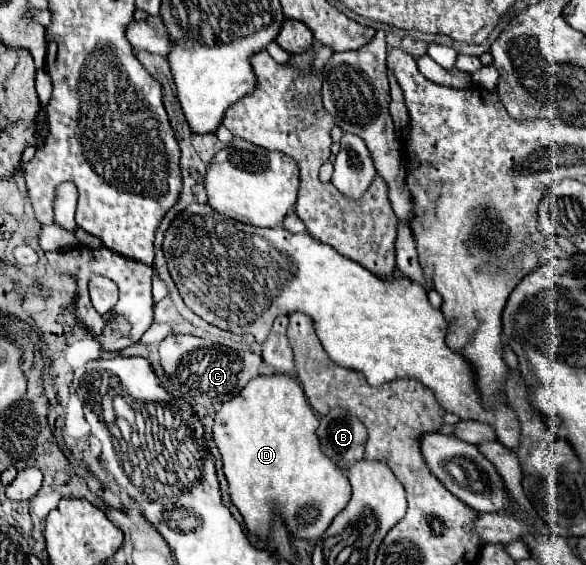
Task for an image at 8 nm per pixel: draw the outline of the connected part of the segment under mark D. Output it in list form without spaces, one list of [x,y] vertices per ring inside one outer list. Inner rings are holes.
[[[272,374],[256,376],[246,384],[246,388],[226,402],[216,412],[214,440],[224,460],[224,474],[230,484],[230,496],[250,532],[268,538],[272,512],[278,512],[290,534],[298,538],[318,540],[330,526],[332,516],[344,508],[350,500],[348,478],[342,468],[336,468],[334,460],[328,460],[322,452],[320,440],[316,440],[318,414],[308,404],[308,398],[294,376]]]

